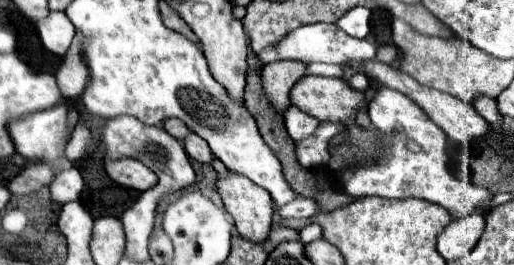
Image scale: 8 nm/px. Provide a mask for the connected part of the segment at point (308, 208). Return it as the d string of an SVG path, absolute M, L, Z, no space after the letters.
M299 196L291 204L283 206L281 210L277 210L277 214L281 218L315 218L315 216L323 214L323 210L321 210L321 206L315 200Z

